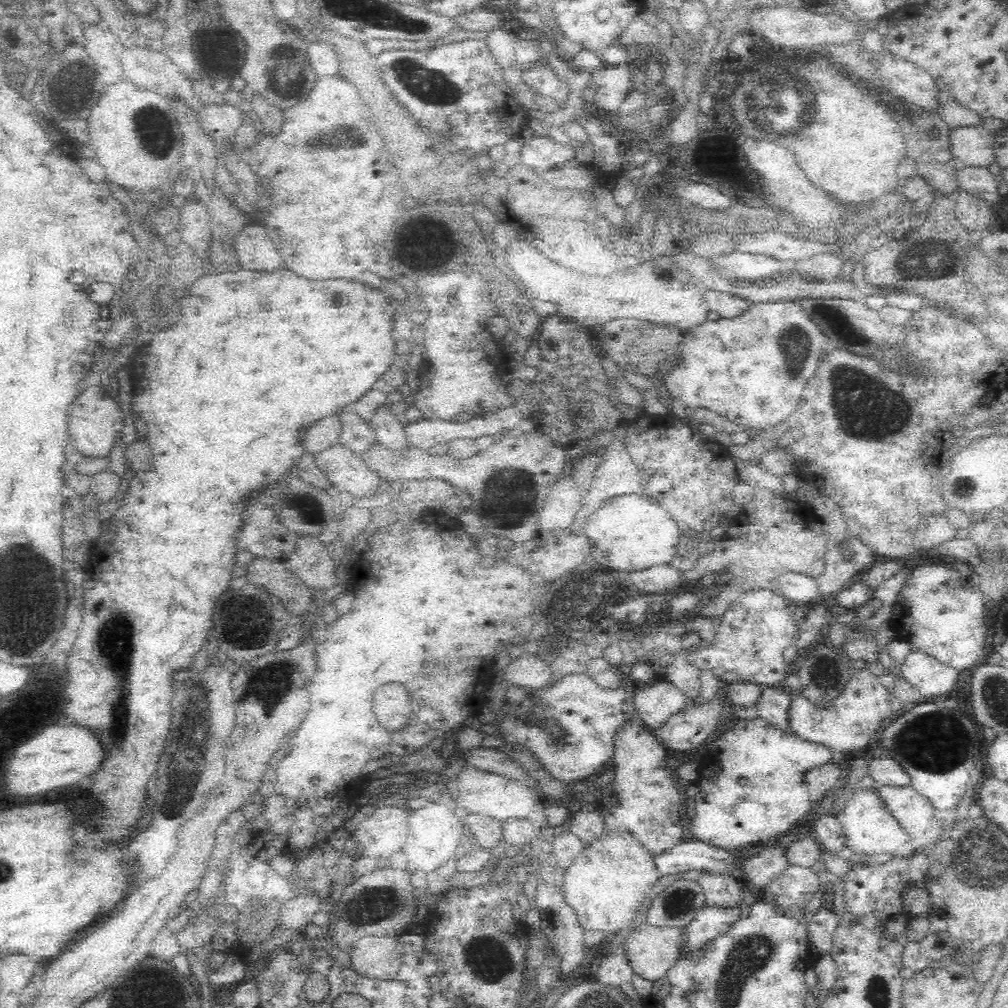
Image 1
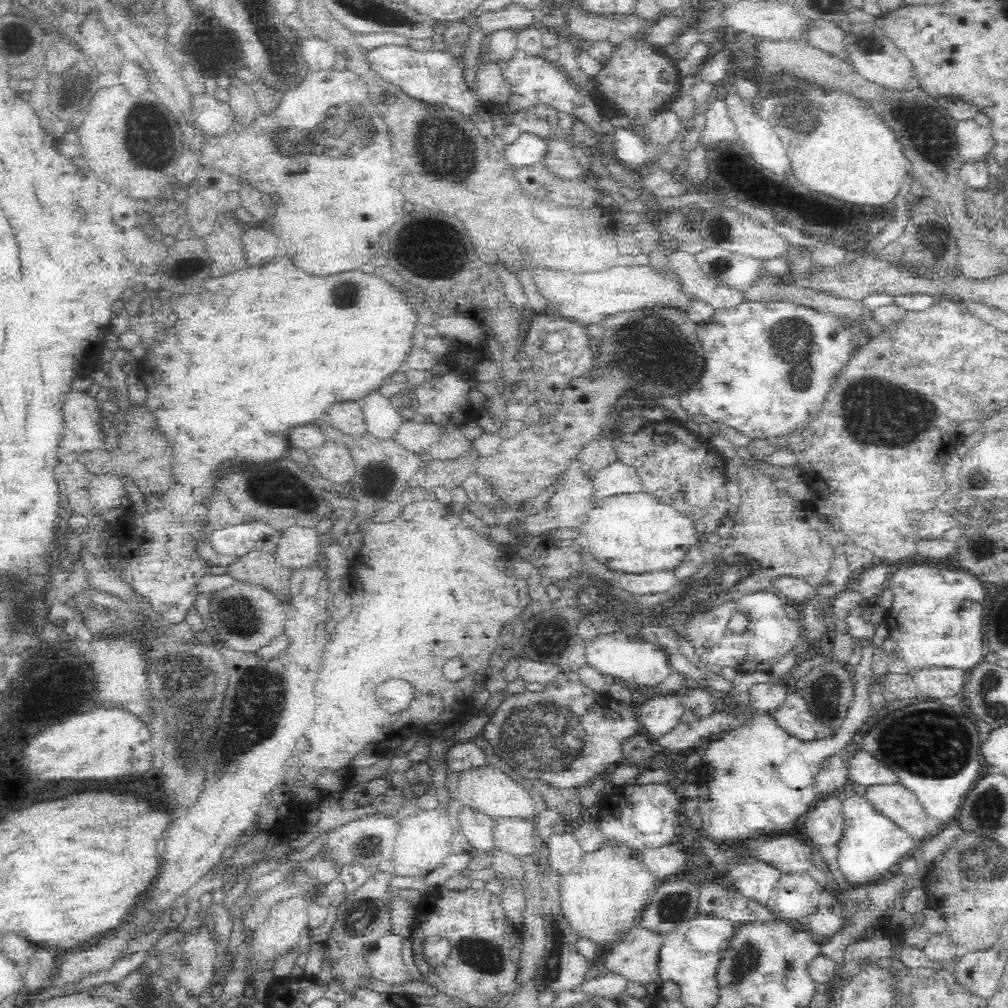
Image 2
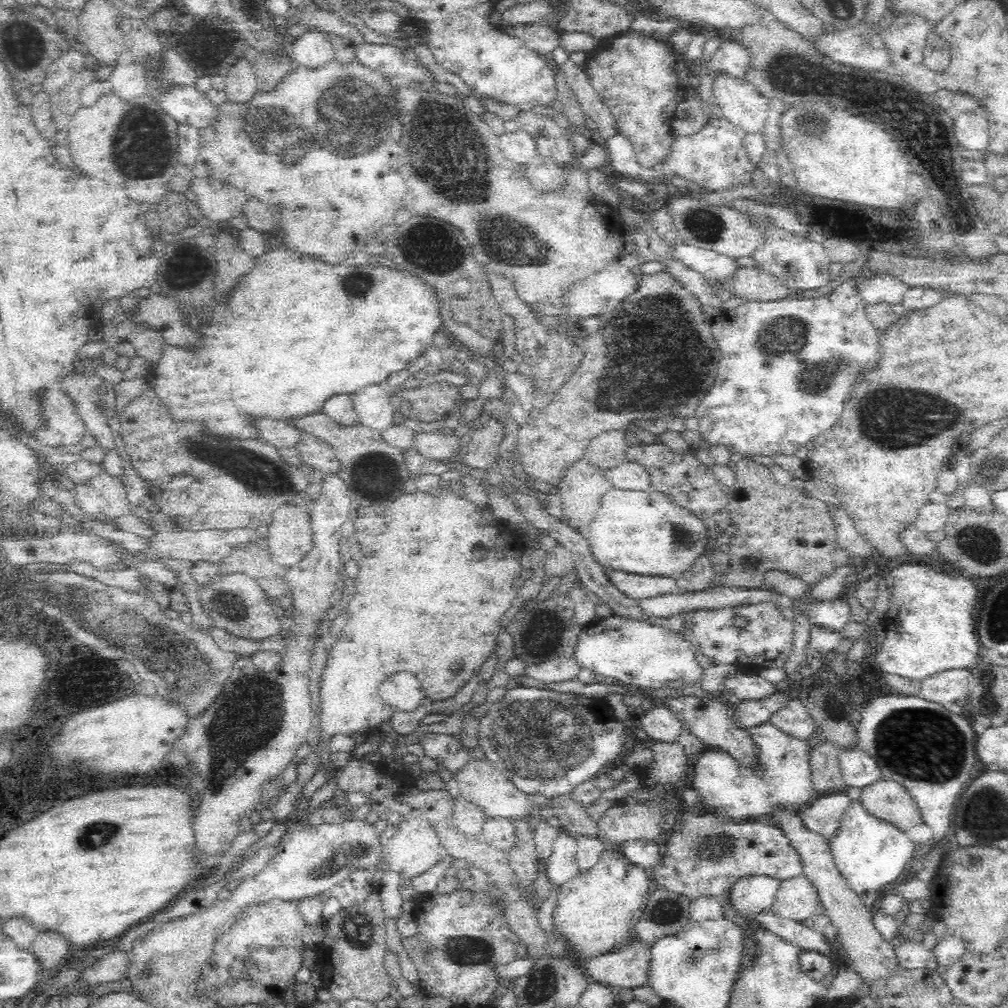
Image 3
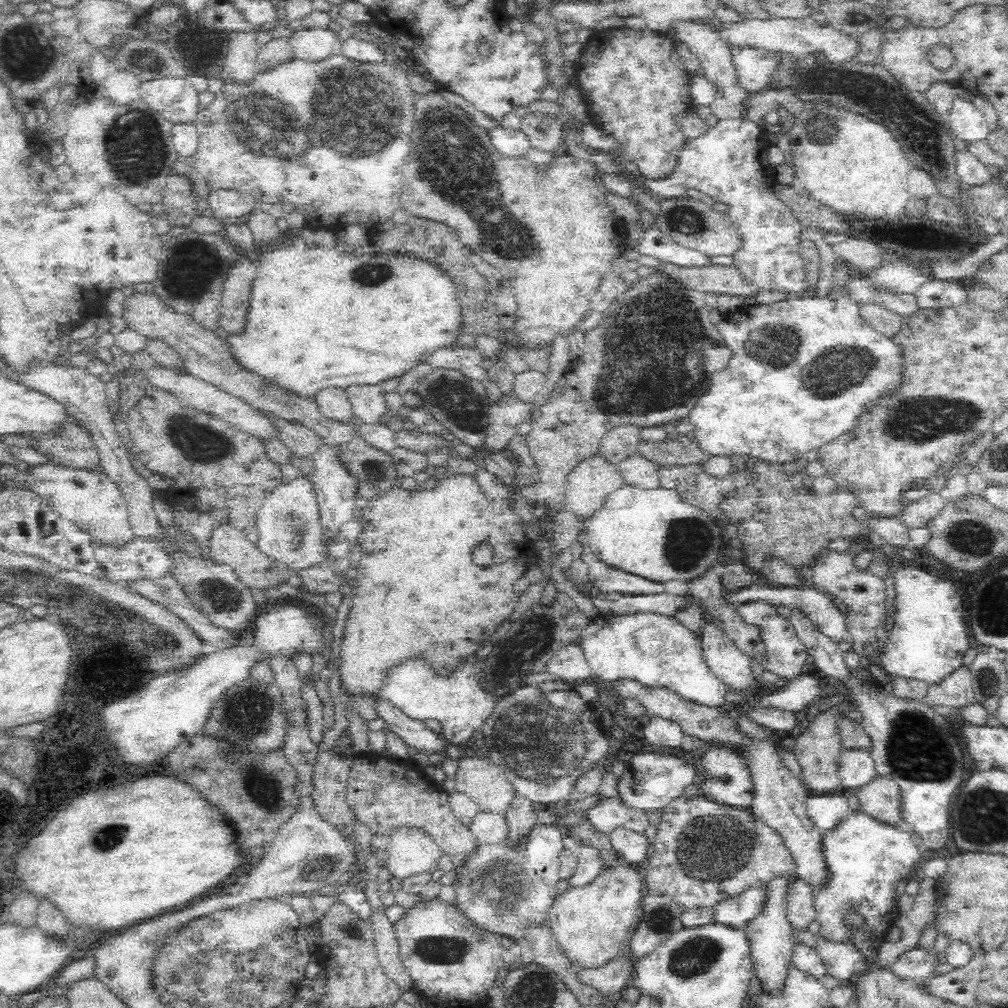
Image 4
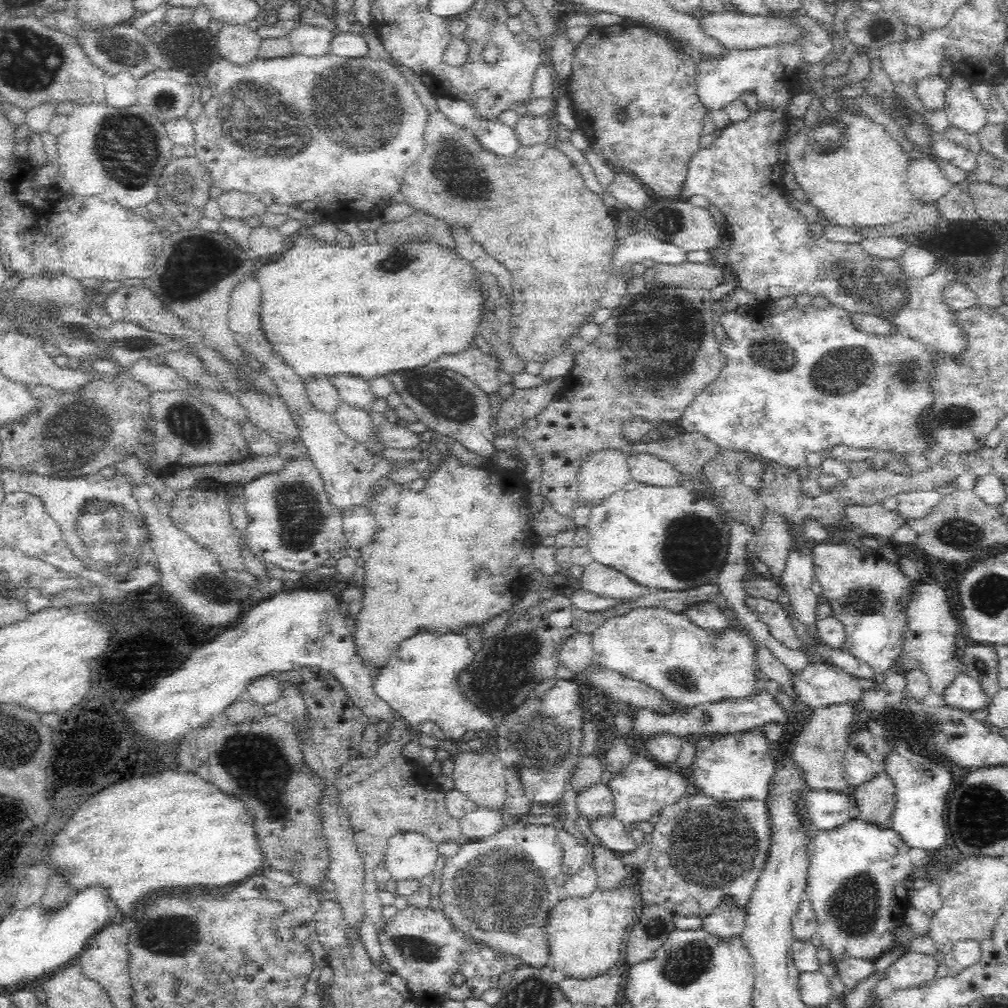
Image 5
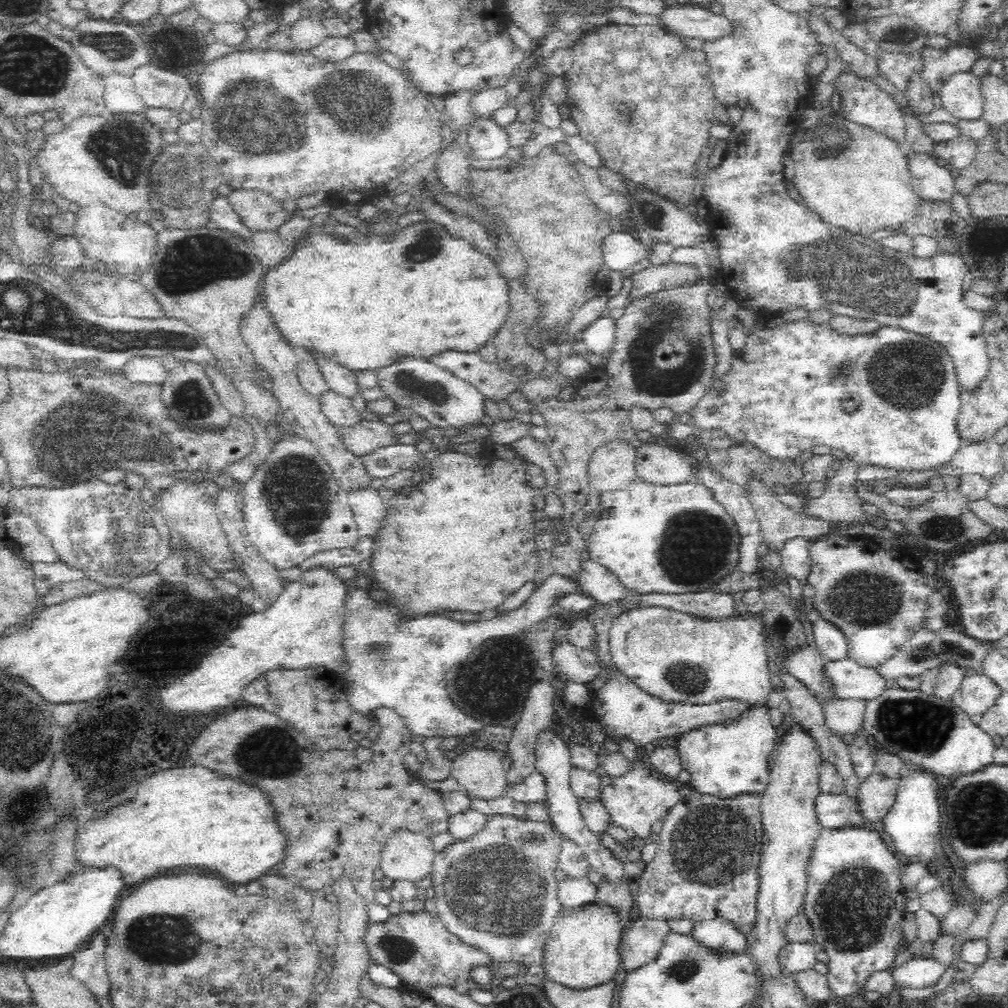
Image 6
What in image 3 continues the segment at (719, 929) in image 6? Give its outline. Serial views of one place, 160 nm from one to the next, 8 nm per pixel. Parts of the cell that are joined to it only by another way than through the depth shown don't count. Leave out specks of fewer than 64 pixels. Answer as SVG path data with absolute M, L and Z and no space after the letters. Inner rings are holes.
M765 875L739 878L730 888L730 904L742 918L753 918L757 912L773 905L781 880Z

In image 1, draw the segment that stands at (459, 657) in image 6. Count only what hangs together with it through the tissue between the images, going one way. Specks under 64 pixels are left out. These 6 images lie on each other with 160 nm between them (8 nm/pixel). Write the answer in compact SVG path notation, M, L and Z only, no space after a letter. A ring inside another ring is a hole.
M386 684L374 694L374 712L378 722L396 734L410 716L410 698L402 684Z

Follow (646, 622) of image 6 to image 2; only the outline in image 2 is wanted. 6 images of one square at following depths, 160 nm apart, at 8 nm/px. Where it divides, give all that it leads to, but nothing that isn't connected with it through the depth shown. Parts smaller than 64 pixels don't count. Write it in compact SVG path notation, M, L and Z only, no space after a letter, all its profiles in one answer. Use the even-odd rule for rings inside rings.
M618 630L612 634L598 633L586 645L587 664L600 671L609 680L616 676L636 685L643 684L655 687L673 673L669 669L665 654L659 650L660 647L643 639L642 642L631 640L624 633L619 634Z

